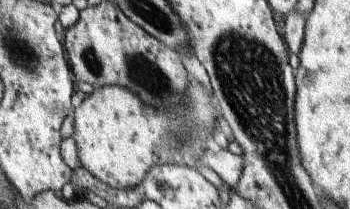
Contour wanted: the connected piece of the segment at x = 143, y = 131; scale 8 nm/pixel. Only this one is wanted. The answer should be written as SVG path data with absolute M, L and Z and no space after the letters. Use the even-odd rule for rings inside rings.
M200 82L196 85L191 84L188 89L188 102L183 109L156 109L148 103L144 103L136 93L120 85L104 85L94 89L80 106L74 111L74 132L73 137L78 147L78 157L81 166L92 173L96 179L102 183L114 187L114 189L126 189L126 187L137 187L143 183L147 173L155 165L184 165L197 169L200 157L204 155L206 139L212 135L215 123L214 104L212 94Z

